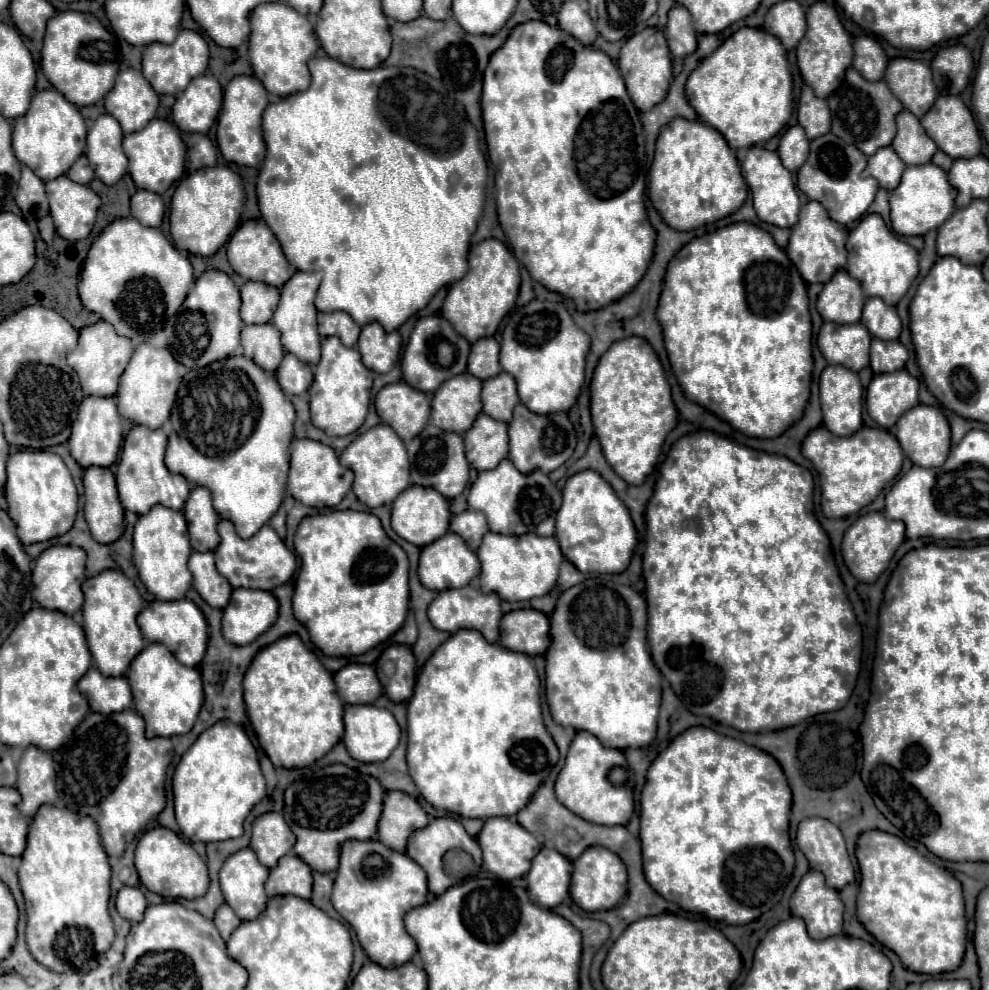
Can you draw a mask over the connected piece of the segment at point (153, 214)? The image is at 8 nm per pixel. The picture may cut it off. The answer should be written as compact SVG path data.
M136 191L130 199L132 217L148 227L160 227L164 217L164 203L162 197L152 191Z

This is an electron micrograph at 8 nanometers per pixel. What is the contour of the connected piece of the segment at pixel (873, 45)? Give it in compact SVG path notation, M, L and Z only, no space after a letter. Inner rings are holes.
M856 37L854 39L854 63L852 67L860 71L860 75L868 81L876 81L884 77L884 67L888 65L888 57L880 43L872 37Z

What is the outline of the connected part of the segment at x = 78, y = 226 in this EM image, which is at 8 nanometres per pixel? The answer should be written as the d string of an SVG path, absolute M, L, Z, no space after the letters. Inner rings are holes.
M66 175L46 181L44 185L56 233L70 241L86 239L100 207L98 195L86 185L72 183Z

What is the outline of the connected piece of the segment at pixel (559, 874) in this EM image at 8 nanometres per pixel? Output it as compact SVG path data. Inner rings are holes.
M542 847L526 873L530 901L546 909L560 905L568 897L570 873L572 863L564 855L556 849Z

